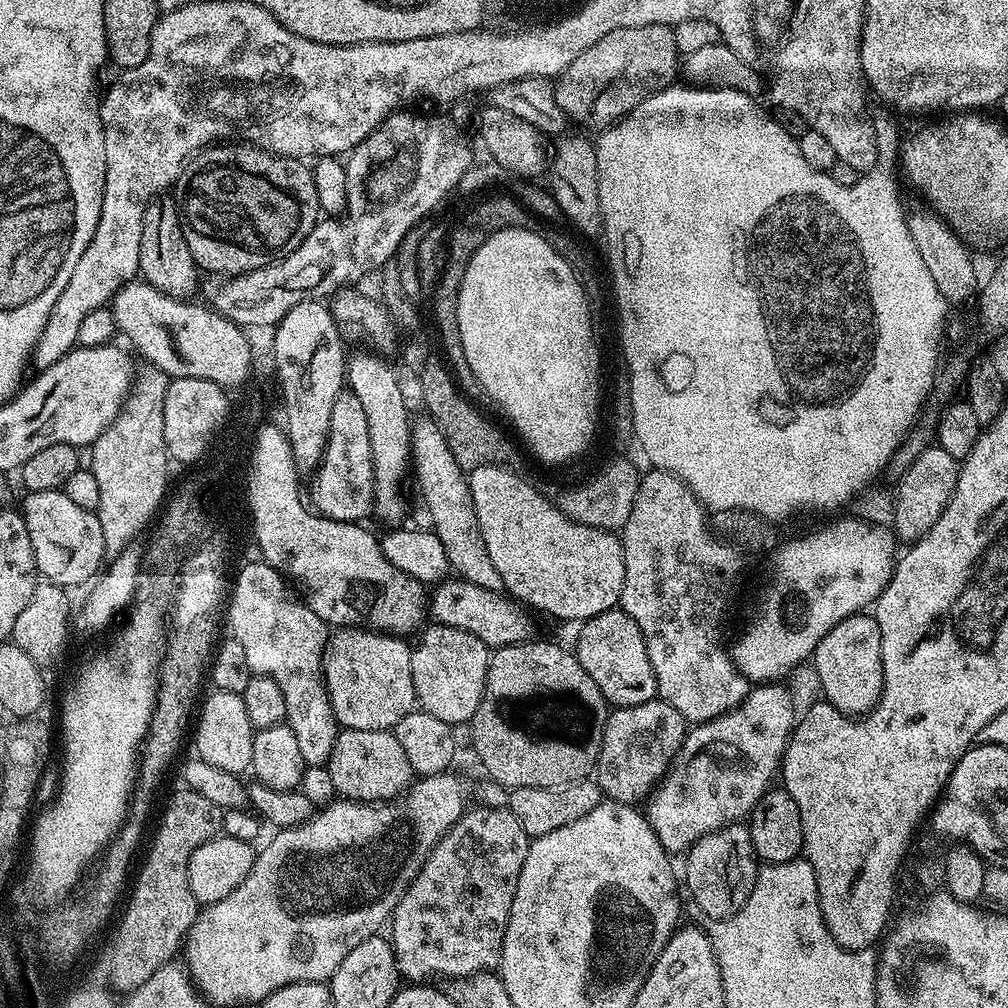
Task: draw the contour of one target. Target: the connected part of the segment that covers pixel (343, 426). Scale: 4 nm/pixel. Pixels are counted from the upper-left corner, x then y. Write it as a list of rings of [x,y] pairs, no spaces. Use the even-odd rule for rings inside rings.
[[[345,390],[334,398],[334,411],[330,413],[330,430],[328,431],[328,445],[324,447],[324,458],[314,473],[316,486],[312,490],[310,504],[321,516],[328,516],[331,520],[346,520],[360,522],[364,515],[371,513],[374,508],[372,494],[374,492],[374,466],[372,465],[372,451],[370,450],[370,426],[366,413],[362,411],[362,402],[358,402],[358,394]]]

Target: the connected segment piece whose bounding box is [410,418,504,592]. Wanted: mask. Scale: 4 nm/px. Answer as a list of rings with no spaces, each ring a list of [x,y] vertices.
[[[431,418],[423,419],[412,424],[410,464],[414,469],[414,476],[416,472],[420,496],[428,507],[429,518],[432,519],[431,531],[436,533],[442,546],[446,546],[449,567],[459,579],[474,582],[474,586],[482,586],[485,590],[504,592],[502,574],[498,574],[494,561],[490,559],[490,550],[486,550],[486,542],[478,526],[478,514],[474,510],[465,469],[460,468],[454,454],[450,454],[450,446],[440,427]]]

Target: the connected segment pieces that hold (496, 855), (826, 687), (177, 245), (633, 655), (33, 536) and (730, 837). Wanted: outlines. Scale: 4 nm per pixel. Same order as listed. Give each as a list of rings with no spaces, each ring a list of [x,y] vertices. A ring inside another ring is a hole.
[[[483,806],[469,807],[460,821],[443,836],[434,846],[434,850],[426,858],[422,870],[410,882],[410,886],[402,894],[402,898],[396,904],[390,917],[390,939],[392,949],[396,955],[396,965],[401,977],[412,982],[424,982],[427,976],[444,976],[443,978],[455,978],[458,976],[473,976],[476,972],[487,972],[500,967],[500,955],[506,938],[506,926],[510,918],[510,906],[514,902],[514,890],[518,890],[518,874],[522,874],[522,862],[526,862],[530,837],[522,830],[522,822],[514,818],[514,814],[506,806],[502,808],[485,808]]]
[[[857,614],[838,622],[822,642],[818,642],[810,657],[820,679],[823,699],[843,712],[845,716],[859,718],[875,708],[884,689],[884,663],[882,662],[882,630],[878,630],[875,615]]]
[[[153,198],[146,206],[142,218],[142,246],[140,247],[140,271],[143,283],[157,288],[167,296],[188,298],[196,288],[198,269],[186,246],[184,225],[180,218],[177,201]]]
[[[617,606],[583,621],[579,628],[574,643],[576,657],[578,662],[582,662],[582,670],[594,678],[609,705],[629,708],[657,699],[654,666],[650,666],[650,654],[646,654],[642,630],[638,630],[638,622],[634,622],[630,614]]]
[[[28,492],[24,500],[22,523],[34,546],[36,571],[45,581],[61,586],[84,584],[101,571],[106,560],[102,526],[95,512],[82,510],[71,498],[59,492]]]
[[[747,823],[727,824],[724,828],[706,834],[688,849],[686,859],[688,861],[684,864],[684,876],[682,872],[683,887],[684,884],[688,887],[689,894],[696,899],[697,910],[702,915],[709,916],[709,921],[715,922],[730,918],[734,914],[738,914],[738,910],[742,910],[742,906],[746,906],[746,898],[750,898],[750,890],[754,890],[758,871],[758,857],[748,833]]]

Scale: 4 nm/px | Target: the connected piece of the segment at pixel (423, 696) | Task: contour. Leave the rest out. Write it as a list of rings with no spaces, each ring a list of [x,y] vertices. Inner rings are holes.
[[[433,623],[419,633],[420,641],[412,648],[412,673],[414,674],[414,690],[416,703],[421,709],[434,718],[442,718],[447,724],[467,724],[478,710],[484,693],[484,683],[488,673],[488,658],[490,649],[483,644],[474,634],[466,634],[466,630],[451,628],[448,624]]]

